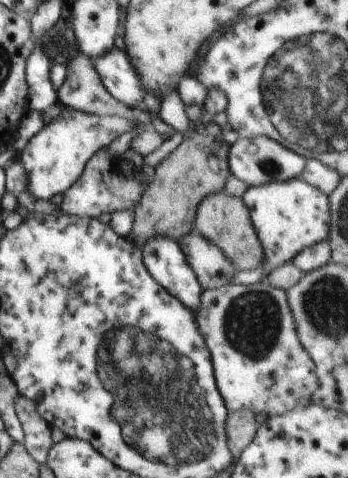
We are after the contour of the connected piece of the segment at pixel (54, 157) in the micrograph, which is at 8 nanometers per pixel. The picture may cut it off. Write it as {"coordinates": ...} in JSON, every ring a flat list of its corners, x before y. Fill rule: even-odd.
{"coordinates":[[67,108,67,113,61,117,55,117,49,125,45,125,29,143,17,154,27,173,27,189,35,199,41,199,50,203,52,197,57,194,64,194,68,191,86,169,89,159,98,152,98,148,106,147,121,135,134,131,137,127,137,119,125,119,118,116,96,116,95,114,81,113]]}

